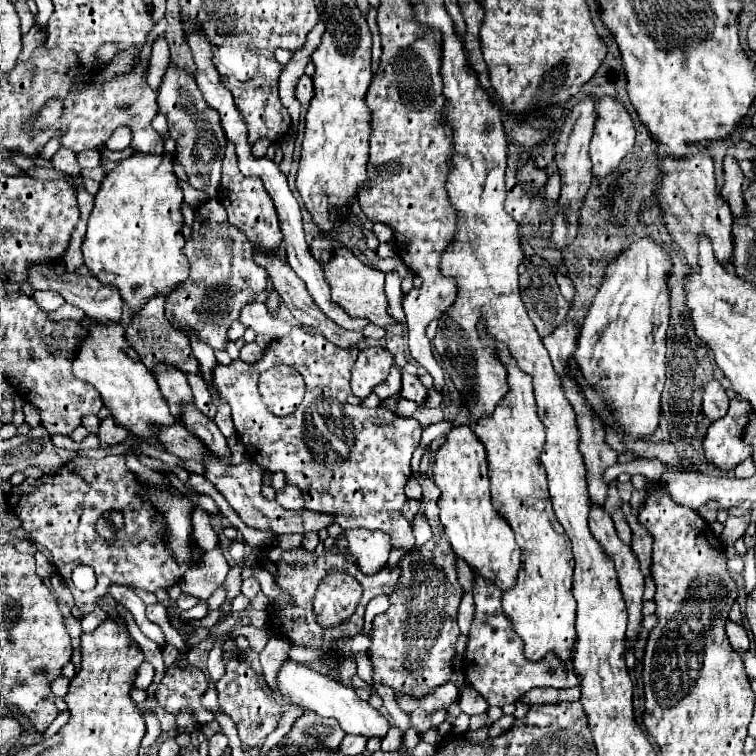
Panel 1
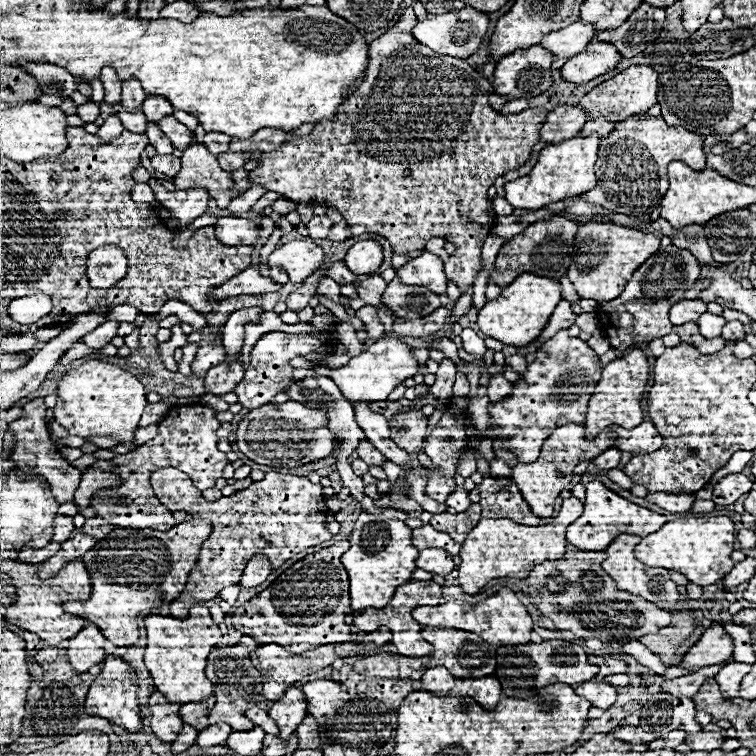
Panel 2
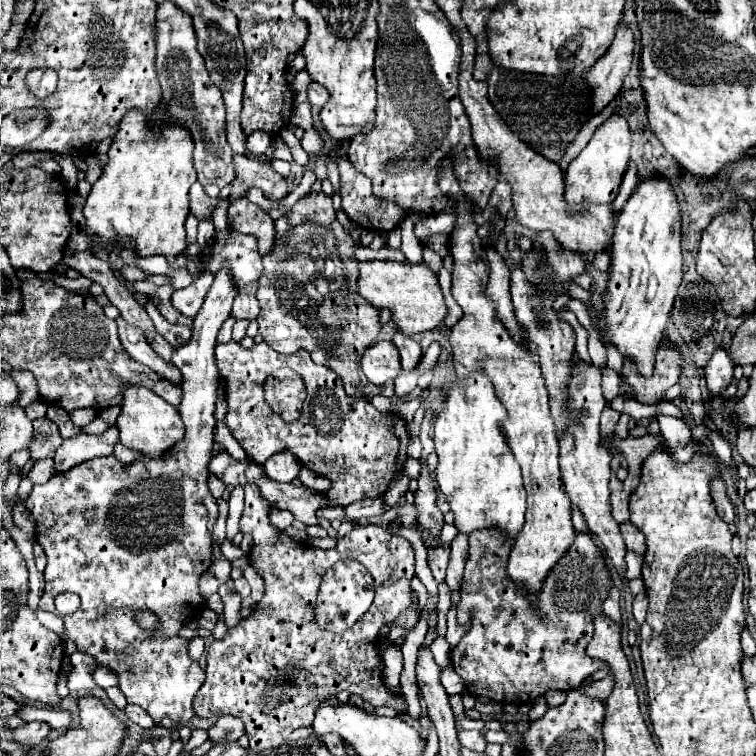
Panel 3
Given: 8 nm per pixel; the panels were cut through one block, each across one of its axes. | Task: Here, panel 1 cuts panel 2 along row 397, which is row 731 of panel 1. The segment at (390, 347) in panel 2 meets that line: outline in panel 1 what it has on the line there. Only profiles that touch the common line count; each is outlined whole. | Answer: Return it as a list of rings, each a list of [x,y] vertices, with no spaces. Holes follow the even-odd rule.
[[[292,660],[284,662],[284,666],[280,668],[278,688],[294,704],[308,708],[308,710],[314,710],[322,718],[334,718],[346,734],[358,734],[364,738],[384,738],[386,732],[390,730],[390,722],[376,708],[372,708],[368,702],[360,700],[354,690],[346,688],[340,682],[336,684],[336,680],[330,680],[330,678],[326,678],[326,676],[322,676],[322,674],[302,666],[302,664],[296,664]]]

